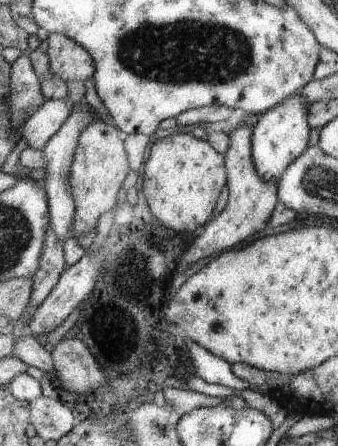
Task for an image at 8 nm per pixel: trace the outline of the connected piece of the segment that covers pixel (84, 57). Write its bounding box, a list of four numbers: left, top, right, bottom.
[48,32,95,82]

